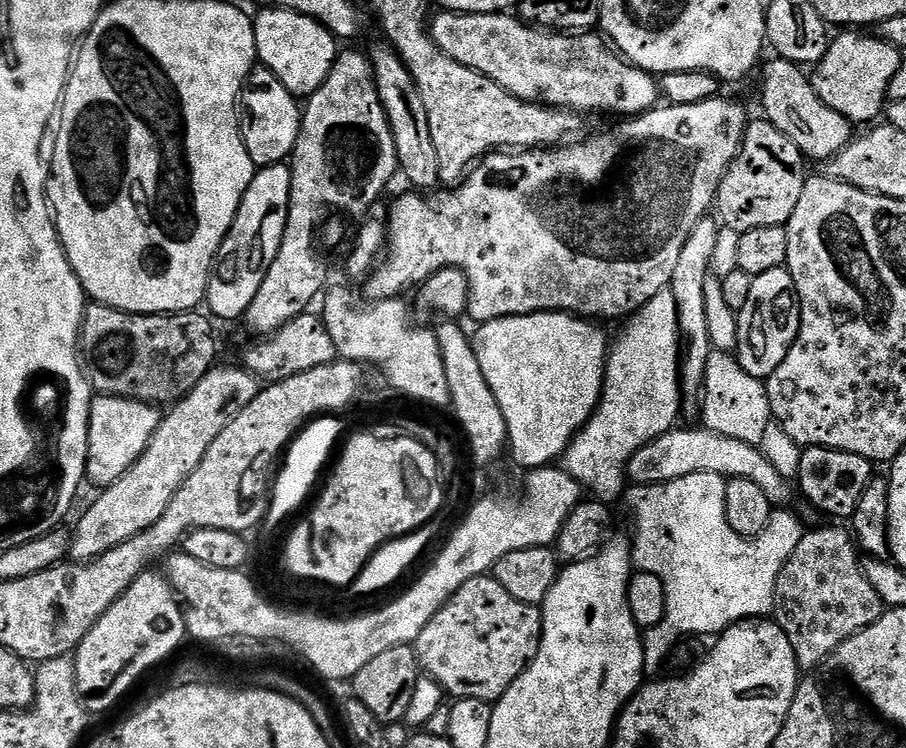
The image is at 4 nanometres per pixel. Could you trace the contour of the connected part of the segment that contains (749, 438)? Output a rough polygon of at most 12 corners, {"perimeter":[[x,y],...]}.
{"perimeter":[[713,350],[703,427],[764,444],[768,389],[733,353]]}

